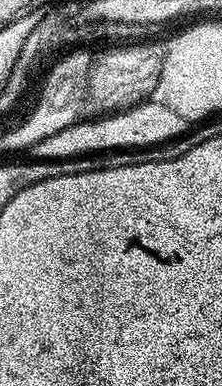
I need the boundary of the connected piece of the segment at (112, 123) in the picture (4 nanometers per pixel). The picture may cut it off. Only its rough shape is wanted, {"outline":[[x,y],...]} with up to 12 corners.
{"outline":[[157,101],[85,119],[24,153],[51,163],[177,139],[187,120]]}

